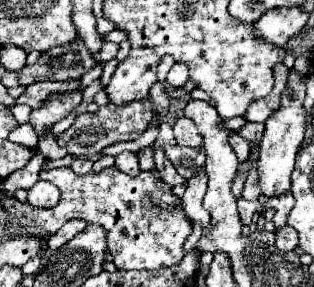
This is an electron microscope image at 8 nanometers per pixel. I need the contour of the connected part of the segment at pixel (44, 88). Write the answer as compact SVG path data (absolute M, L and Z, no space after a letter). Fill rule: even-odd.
M44 81L44 83L32 83L26 87L26 91L16 99L16 103L24 103L34 107L40 107L42 101L48 99L50 93L64 93L64 91L72 91L78 89L80 83L52 83L52 81Z

